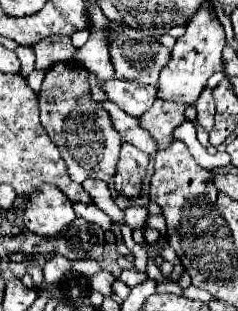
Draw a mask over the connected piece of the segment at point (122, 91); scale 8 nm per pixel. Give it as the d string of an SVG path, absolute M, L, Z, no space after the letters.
M123 79L103 81L101 89L107 93L109 101L117 103L131 117L141 117L155 97L153 85L141 85L141 83L123 81Z

